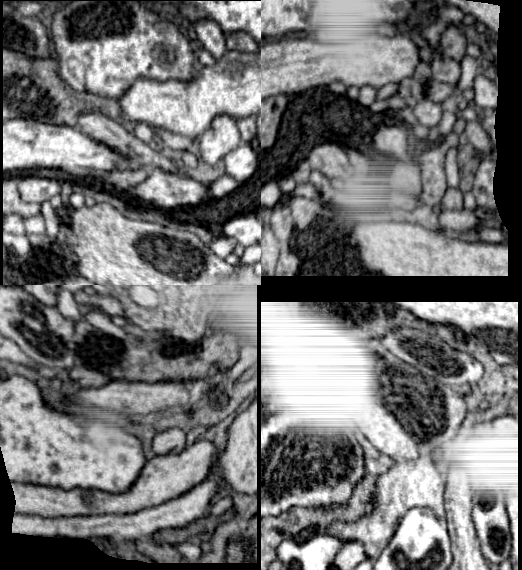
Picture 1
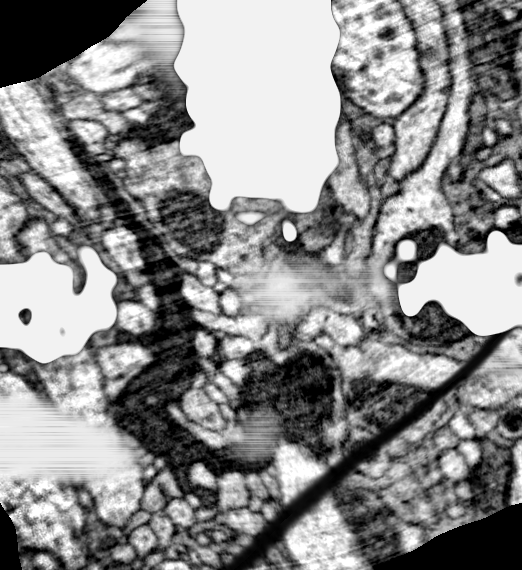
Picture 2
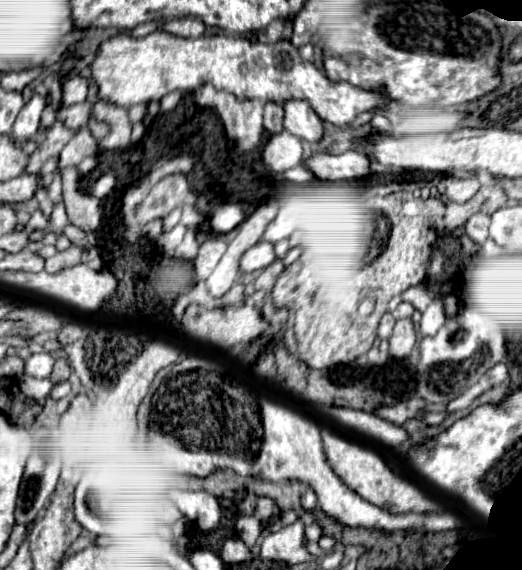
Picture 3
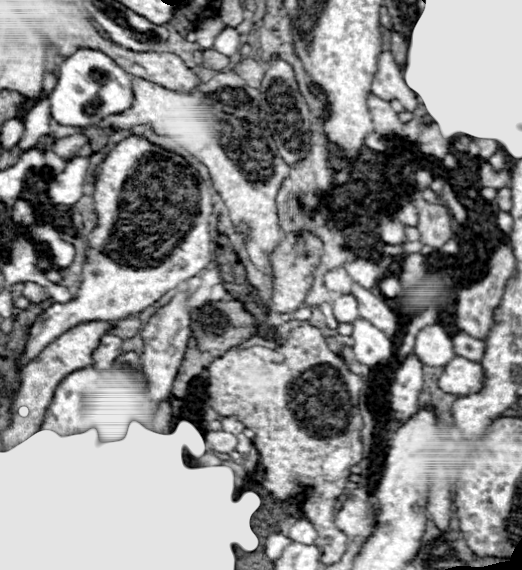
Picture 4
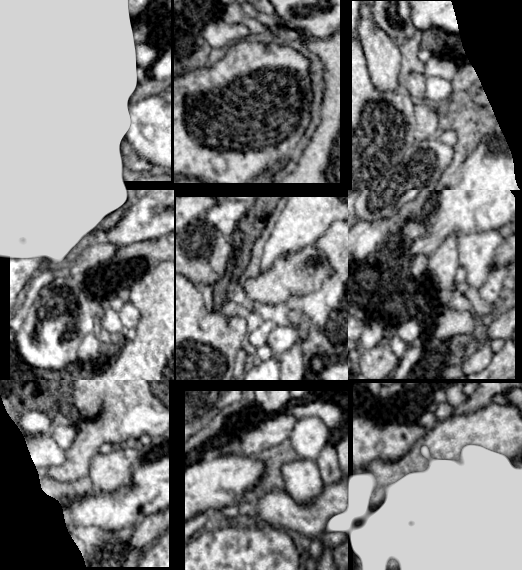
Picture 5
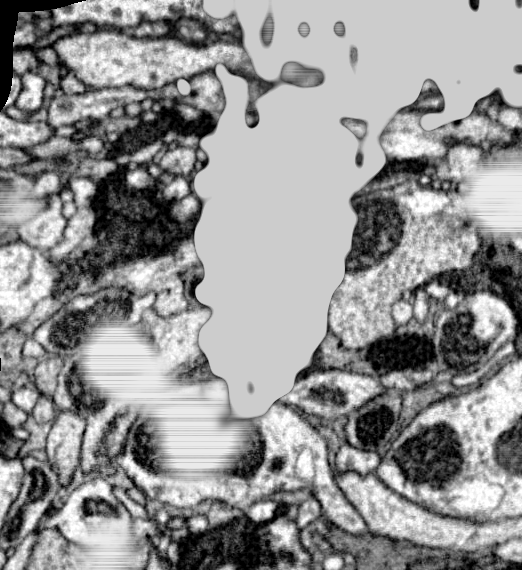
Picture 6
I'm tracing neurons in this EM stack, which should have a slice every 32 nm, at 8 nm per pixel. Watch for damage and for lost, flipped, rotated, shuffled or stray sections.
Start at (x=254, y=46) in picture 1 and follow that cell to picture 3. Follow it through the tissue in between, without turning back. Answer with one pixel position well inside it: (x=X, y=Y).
(x=279, y=30)

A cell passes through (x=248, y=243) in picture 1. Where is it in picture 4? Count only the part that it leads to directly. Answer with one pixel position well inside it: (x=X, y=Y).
(x=371, y=349)

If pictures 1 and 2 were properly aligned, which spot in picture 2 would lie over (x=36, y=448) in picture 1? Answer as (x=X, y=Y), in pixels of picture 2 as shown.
(x=359, y=24)

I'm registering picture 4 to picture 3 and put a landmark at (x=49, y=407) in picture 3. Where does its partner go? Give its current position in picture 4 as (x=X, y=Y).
(x=185, y=45)

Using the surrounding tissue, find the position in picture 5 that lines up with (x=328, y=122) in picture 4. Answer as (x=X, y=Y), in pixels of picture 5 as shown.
(x=411, y=219)

